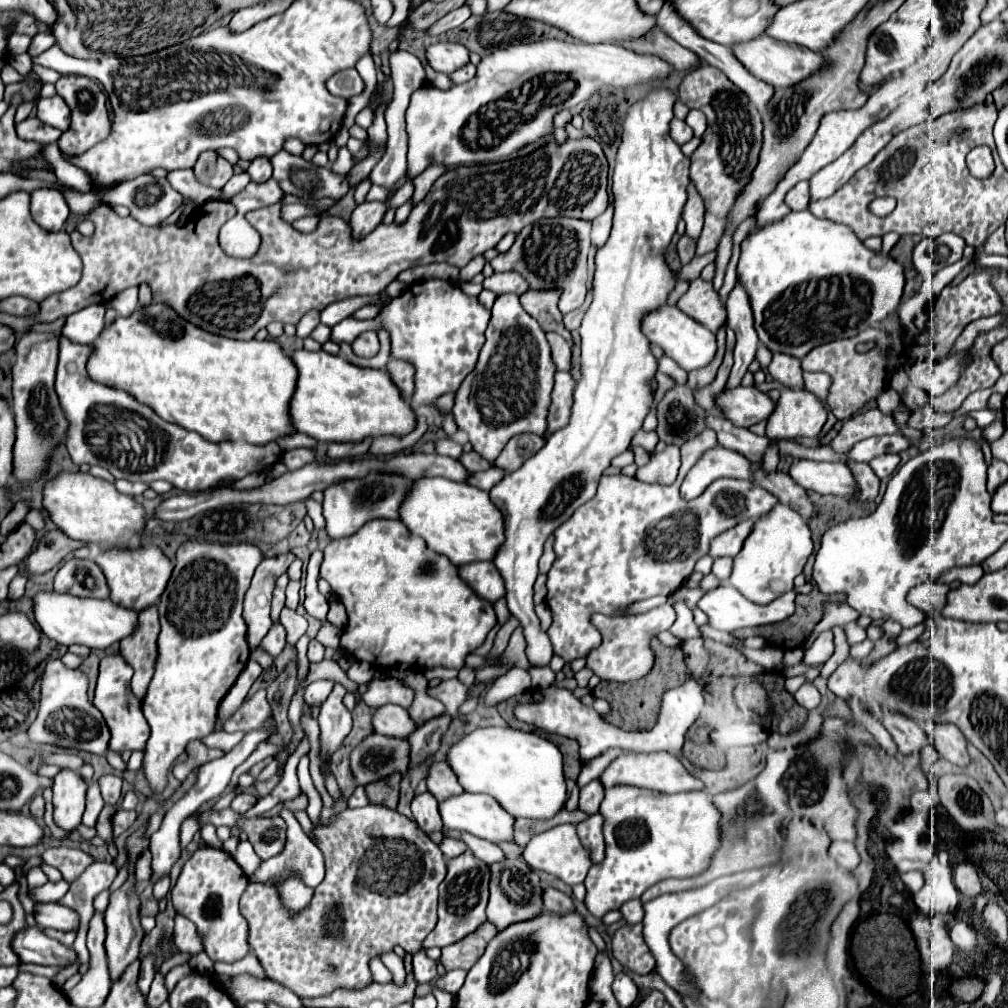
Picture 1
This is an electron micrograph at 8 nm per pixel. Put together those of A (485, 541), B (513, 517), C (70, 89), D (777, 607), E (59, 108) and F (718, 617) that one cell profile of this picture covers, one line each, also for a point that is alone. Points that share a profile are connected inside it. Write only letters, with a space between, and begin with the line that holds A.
A
B
C
D F
E

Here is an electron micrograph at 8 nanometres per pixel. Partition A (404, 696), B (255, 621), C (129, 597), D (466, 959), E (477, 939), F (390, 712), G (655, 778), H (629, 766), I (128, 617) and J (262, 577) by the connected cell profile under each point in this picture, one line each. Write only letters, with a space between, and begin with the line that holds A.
A
B J
C
D E
F
G H
I

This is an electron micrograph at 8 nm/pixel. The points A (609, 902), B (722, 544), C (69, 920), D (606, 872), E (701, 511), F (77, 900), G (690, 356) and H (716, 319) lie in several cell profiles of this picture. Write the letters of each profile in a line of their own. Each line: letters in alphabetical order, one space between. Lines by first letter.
A D
B
C
E
F
G
H

